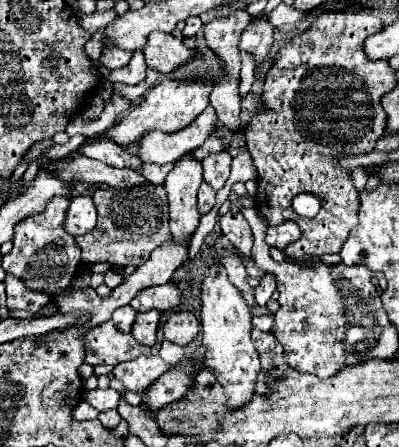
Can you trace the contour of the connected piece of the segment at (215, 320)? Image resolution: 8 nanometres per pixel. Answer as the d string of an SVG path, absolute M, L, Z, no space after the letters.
M222 264L210 266L202 282L202 312L200 312L202 346L206 348L204 364L208 370L212 370L218 384L224 388L228 408L240 408L252 400L256 378L260 374L260 358L250 340L252 330L250 320L252 312L246 300L240 296L240 292L228 282L226 268Z

